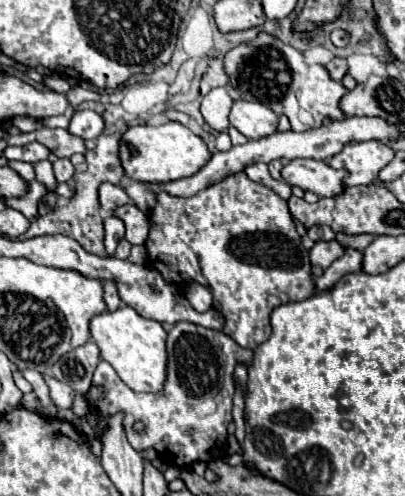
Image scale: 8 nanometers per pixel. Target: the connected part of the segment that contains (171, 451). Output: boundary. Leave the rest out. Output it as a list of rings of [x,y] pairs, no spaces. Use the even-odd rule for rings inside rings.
[[[176,322],[174,328],[168,332],[166,346],[168,346],[168,380],[162,392],[158,394],[134,392],[118,378],[114,368],[102,360],[94,372],[92,382],[104,386],[106,394],[96,404],[92,404],[92,408],[100,416],[114,414],[114,410],[122,410],[128,442],[136,452],[144,452],[154,446],[158,454],[166,458],[164,464],[178,468],[190,468],[192,462],[196,460],[212,462],[224,454],[226,426],[232,422],[230,414],[232,396],[230,402],[220,402],[220,406],[216,406],[216,412],[211,411],[211,398],[216,398],[216,394],[222,390],[224,384],[224,364],[226,364],[218,332],[192,322]],[[207,410],[212,414],[202,416]],[[136,422],[144,422],[144,432],[134,430]],[[188,426],[192,426],[192,432],[188,430]]]

